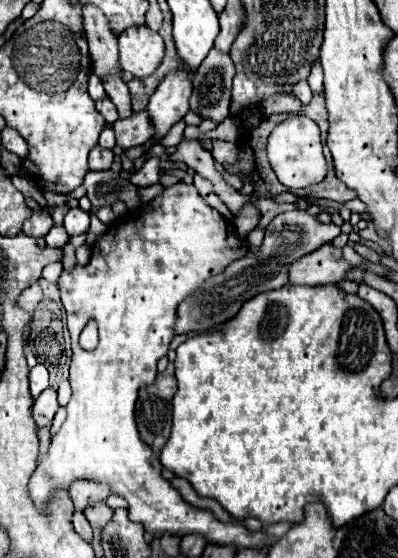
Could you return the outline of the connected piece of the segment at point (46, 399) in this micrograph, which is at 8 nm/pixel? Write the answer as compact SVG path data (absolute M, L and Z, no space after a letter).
M46 389L42 391L42 395L36 399L32 415L38 427L46 427L52 423L54 415L58 411L58 399L56 399L56 391L54 389Z

